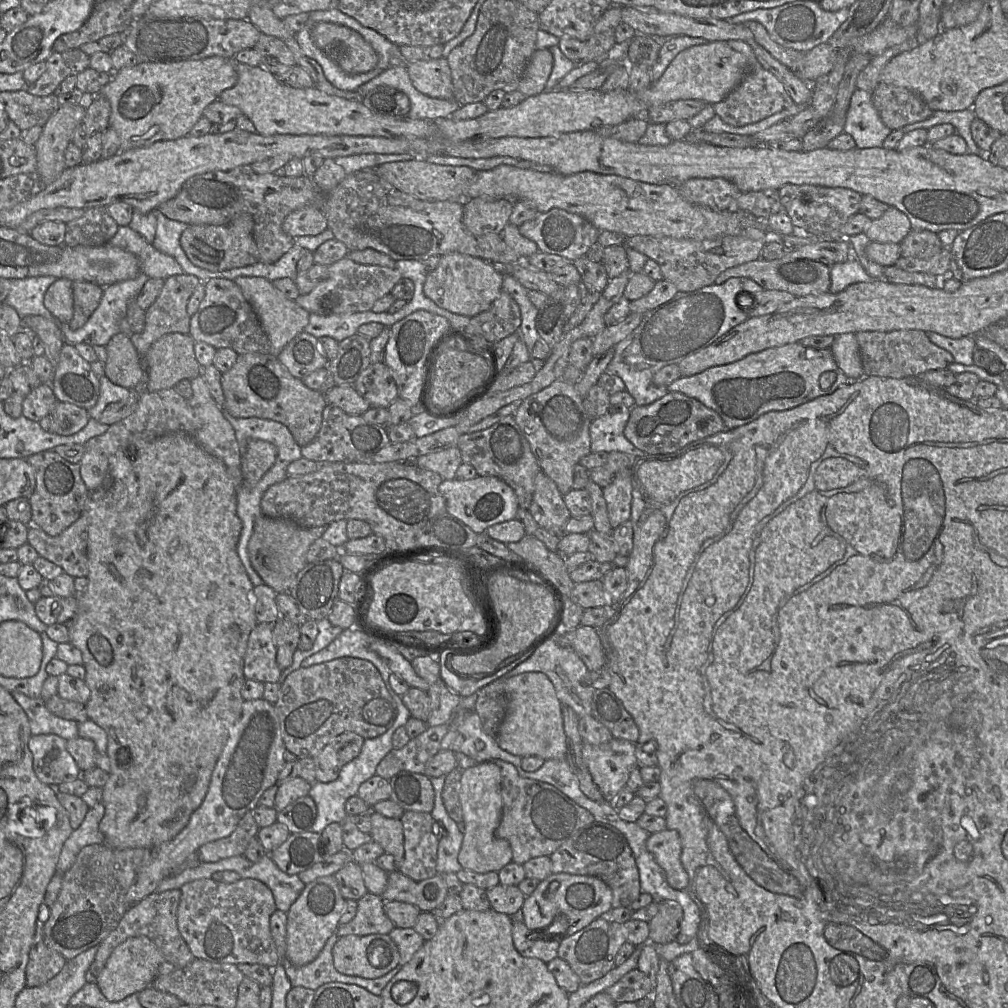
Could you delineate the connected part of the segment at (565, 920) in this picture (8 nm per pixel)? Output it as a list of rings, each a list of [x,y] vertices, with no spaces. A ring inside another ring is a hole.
[[[559,873],[551,874],[549,883],[539,897],[534,898],[534,892],[526,897],[522,906],[523,922],[532,933],[546,930],[550,930],[550,934],[556,932],[552,934],[553,938],[548,939],[560,943],[612,909],[612,890],[599,878]]]

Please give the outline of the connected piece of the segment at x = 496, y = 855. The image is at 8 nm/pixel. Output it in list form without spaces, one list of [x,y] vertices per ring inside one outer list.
[[[494,762],[479,763],[462,771],[460,803],[465,832],[458,862],[464,870],[478,874],[499,872],[512,862],[513,854],[509,842],[495,837],[502,818],[501,781],[500,768]]]

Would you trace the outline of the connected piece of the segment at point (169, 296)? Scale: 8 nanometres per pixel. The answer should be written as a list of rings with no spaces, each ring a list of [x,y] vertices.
[[[189,274],[173,275],[164,280],[164,285],[160,294],[156,298],[154,303],[149,308],[146,309],[146,320],[145,320],[144,330],[141,333],[133,333],[130,336],[132,344],[135,346],[138,354],[140,355],[141,359],[144,362],[144,366],[145,366],[145,355],[149,350],[149,348],[151,347],[151,345],[157,339],[169,333],[189,334],[191,316],[187,312],[187,304],[195,288],[200,283],[202,283],[202,281],[197,276]]]

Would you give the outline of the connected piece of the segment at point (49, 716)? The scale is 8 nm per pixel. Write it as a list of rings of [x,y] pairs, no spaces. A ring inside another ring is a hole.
[[[10,692],[29,720],[31,735],[55,734],[65,740],[78,737],[78,723],[55,716],[47,710],[44,700]]]

